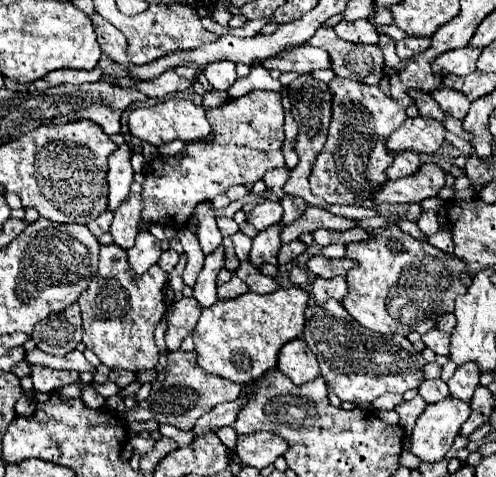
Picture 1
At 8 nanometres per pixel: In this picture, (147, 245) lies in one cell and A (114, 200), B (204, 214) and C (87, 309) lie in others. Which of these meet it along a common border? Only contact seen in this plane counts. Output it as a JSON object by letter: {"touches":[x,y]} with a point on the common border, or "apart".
{"A":"apart","B":"apart","C":{"touches":[132,269]}}

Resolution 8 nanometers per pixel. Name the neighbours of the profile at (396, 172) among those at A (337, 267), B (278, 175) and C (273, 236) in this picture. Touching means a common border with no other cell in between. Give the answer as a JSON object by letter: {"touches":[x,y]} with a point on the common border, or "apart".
{"A":"apart","B":"apart","C":"apart"}

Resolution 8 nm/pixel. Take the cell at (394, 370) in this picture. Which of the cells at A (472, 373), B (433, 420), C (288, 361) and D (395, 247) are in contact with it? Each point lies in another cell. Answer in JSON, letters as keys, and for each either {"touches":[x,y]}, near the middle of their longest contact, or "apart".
{"A":"apart","B":"apart","C":{"touches":[309,347]},"D":{"touches":[368,327]}}

